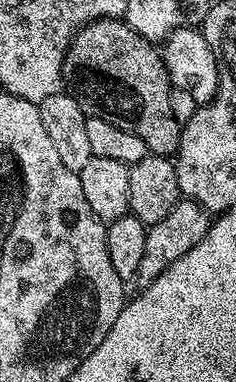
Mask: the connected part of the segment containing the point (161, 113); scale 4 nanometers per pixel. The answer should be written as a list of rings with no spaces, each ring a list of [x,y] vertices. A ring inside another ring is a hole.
[[[122,18],[118,19],[94,19],[91,23],[80,27],[71,40],[71,46],[68,47],[65,57],[63,58],[63,81],[66,90],[77,101],[77,105],[81,105],[81,109],[92,119],[100,119],[101,121],[109,121],[109,125],[117,125],[117,129],[129,129],[129,133],[137,133],[137,137],[141,137],[141,141],[145,141],[148,152],[152,155],[174,156],[179,150],[179,132],[181,124],[177,121],[177,117],[173,117],[173,108],[169,106],[169,97],[171,96],[171,78],[165,69],[165,61],[163,60],[160,48],[154,42],[145,37],[141,37],[126,23]]]

